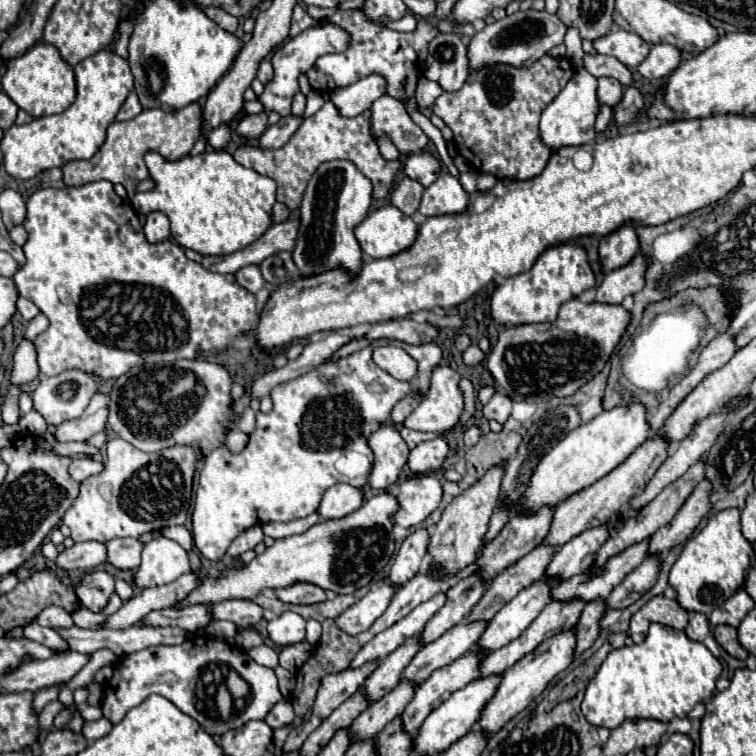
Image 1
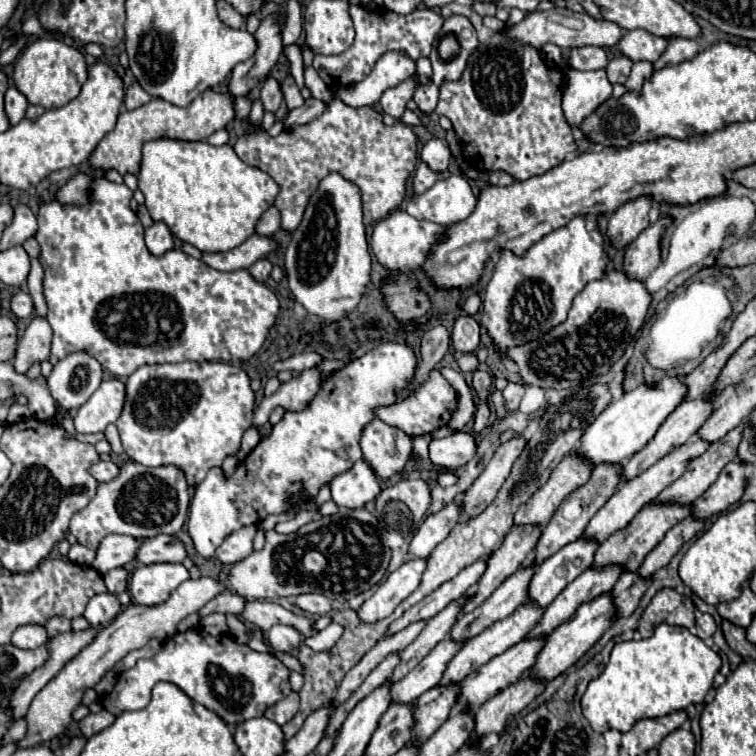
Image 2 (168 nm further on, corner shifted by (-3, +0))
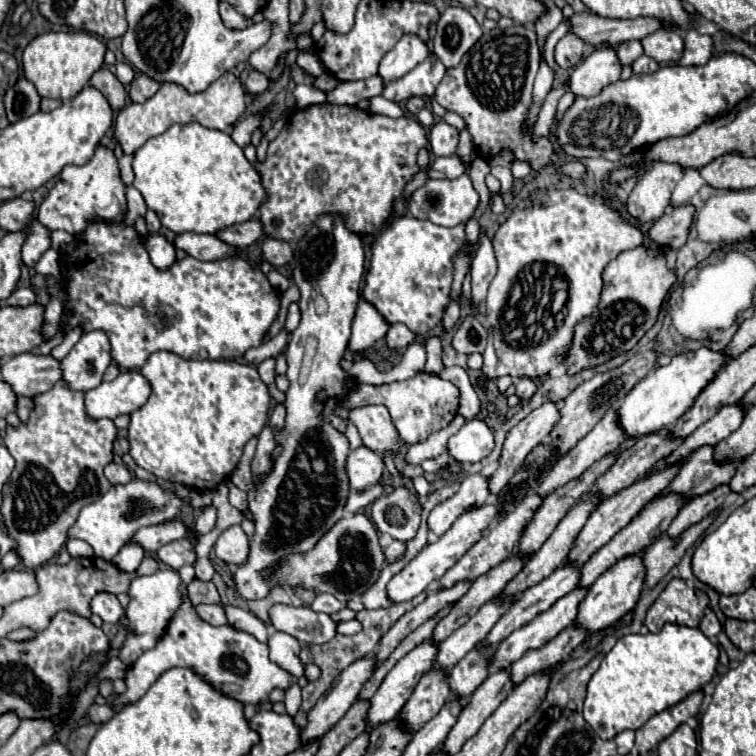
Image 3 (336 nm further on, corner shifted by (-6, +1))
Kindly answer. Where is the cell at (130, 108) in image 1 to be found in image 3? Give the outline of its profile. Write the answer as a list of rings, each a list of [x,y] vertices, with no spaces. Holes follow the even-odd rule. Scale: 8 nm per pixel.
[[[140,74],[140,76],[136,76],[132,80],[130,90],[128,90],[128,96],[130,96],[132,102],[146,102],[148,98],[152,98],[158,92],[158,88],[160,88],[158,82],[154,82],[148,76]]]

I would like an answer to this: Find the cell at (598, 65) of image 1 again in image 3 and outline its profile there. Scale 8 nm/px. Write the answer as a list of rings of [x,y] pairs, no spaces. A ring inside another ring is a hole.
[[[568,32],[556,44],[556,64],[560,68],[574,68],[580,64],[582,58],[584,58],[584,42],[578,36]]]

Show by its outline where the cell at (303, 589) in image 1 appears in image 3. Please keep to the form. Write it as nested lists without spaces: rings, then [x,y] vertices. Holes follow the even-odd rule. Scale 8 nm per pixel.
[[[318,594],[314,598],[314,602],[310,604],[312,610],[316,612],[324,612],[324,614],[332,614],[332,612],[338,612],[344,608],[342,602],[338,602],[334,596],[328,596],[328,594]]]

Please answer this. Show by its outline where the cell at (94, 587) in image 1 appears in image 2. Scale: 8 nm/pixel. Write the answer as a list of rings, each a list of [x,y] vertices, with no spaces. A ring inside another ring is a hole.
[[[99,593],[89,599],[85,609],[85,619],[91,623],[91,627],[105,627],[119,615],[119,611],[121,605],[115,595]]]

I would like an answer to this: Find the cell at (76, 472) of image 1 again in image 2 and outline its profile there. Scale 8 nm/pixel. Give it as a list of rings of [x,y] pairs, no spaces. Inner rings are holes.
[[[99,461],[97,465],[93,465],[93,469],[89,469],[93,473],[93,477],[99,483],[107,483],[111,479],[115,479],[119,475],[119,465],[115,465],[113,461]]]

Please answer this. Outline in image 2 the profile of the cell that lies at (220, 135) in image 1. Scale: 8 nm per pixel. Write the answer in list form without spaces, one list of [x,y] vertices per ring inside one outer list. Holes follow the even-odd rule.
[[[247,95],[237,97],[237,99],[235,99],[235,113],[237,113],[237,119],[247,119],[247,117],[249,117],[249,111],[251,111],[251,105],[253,105],[253,101],[251,101]]]

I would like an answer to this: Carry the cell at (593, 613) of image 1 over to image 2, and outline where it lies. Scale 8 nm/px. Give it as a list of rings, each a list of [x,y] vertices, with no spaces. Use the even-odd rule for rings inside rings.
[[[625,571],[619,577],[617,585],[613,587],[613,603],[617,605],[617,617],[629,617],[637,609],[649,583],[651,579],[641,577],[637,571]]]

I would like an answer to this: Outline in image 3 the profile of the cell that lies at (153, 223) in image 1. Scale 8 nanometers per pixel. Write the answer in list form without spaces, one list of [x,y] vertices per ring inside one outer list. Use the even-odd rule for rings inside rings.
[[[150,234],[150,236],[146,236],[144,246],[146,246],[146,250],[150,254],[150,260],[152,260],[152,264],[156,268],[166,270],[166,268],[170,268],[174,264],[174,260],[176,260],[174,244],[168,242],[162,234]]]

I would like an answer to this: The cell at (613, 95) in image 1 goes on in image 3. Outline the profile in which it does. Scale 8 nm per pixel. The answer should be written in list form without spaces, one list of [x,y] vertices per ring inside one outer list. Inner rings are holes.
[[[630,40],[630,42],[624,42],[620,46],[616,46],[616,56],[620,60],[622,66],[630,66],[636,58],[640,58],[642,54],[642,44],[638,40]]]

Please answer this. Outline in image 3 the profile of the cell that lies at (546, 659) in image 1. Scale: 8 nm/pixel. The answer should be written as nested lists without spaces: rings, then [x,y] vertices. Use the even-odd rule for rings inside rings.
[[[642,554],[638,556],[628,556],[620,562],[616,562],[610,570],[606,570],[588,590],[586,598],[578,606],[578,616],[574,624],[584,624],[588,628],[588,636],[608,630],[612,624],[616,624],[626,612],[634,608],[634,604],[640,598],[640,592],[644,590],[644,564],[642,564]]]

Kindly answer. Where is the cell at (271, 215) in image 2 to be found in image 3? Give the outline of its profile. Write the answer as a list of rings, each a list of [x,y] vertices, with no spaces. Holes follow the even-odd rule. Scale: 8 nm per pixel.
[[[252,218],[248,222],[242,222],[242,224],[236,224],[236,226],[230,226],[222,232],[216,234],[218,238],[222,238],[224,242],[232,244],[232,246],[238,246],[238,248],[246,248],[250,246],[252,242],[260,240],[264,236],[264,226],[260,220]]]

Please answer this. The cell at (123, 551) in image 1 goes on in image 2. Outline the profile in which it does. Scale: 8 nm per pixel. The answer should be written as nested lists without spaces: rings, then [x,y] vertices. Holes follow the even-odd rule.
[[[157,535],[151,539],[145,539],[145,543],[139,549],[137,561],[143,565],[153,563],[183,563],[187,557],[185,545],[175,535]]]

